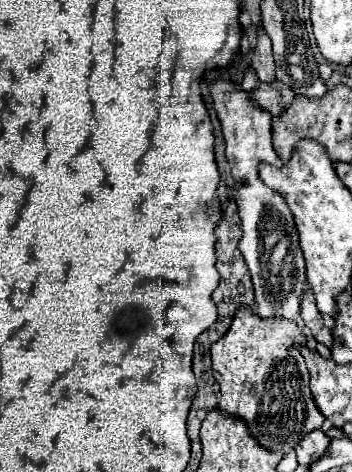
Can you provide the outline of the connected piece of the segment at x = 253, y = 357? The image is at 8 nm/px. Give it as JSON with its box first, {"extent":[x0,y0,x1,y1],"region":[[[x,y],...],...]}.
{"extent":[211,306,325,454],"region":[[[249,306],[237,308],[227,334],[211,346],[213,376],[221,386],[221,412],[245,420],[257,442],[279,454],[293,450],[305,434],[321,428],[325,420],[309,390],[301,346],[305,346],[305,336],[297,322],[265,320]]]}

